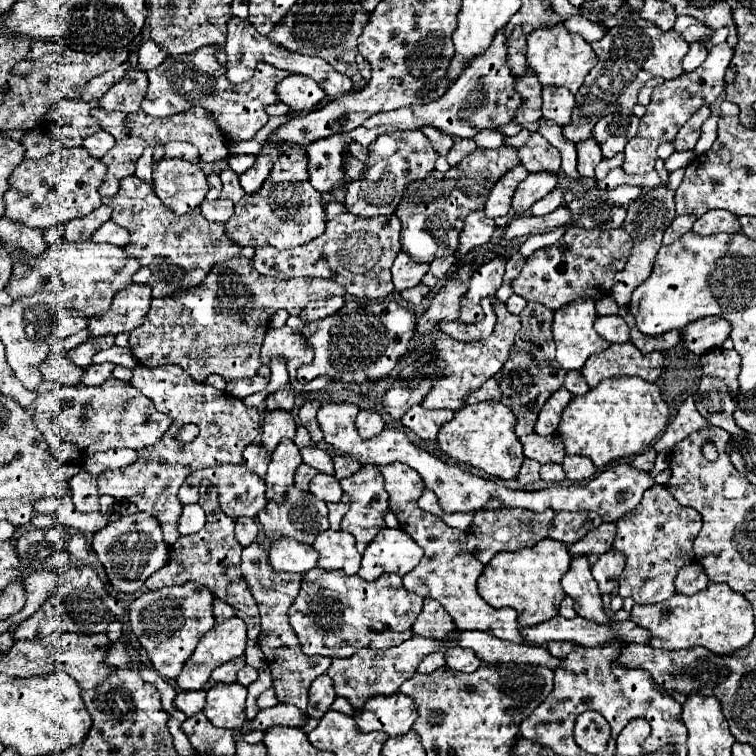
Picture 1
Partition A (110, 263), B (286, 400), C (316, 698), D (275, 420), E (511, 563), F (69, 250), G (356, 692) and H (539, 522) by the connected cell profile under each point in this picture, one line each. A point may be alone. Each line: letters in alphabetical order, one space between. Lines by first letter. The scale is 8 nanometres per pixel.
A F
B
C
D
E
G
H

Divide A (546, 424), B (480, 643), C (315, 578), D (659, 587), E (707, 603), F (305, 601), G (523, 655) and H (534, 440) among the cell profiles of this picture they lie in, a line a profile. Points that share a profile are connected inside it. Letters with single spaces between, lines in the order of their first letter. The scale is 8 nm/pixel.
A
B G
C F
D
E
H

